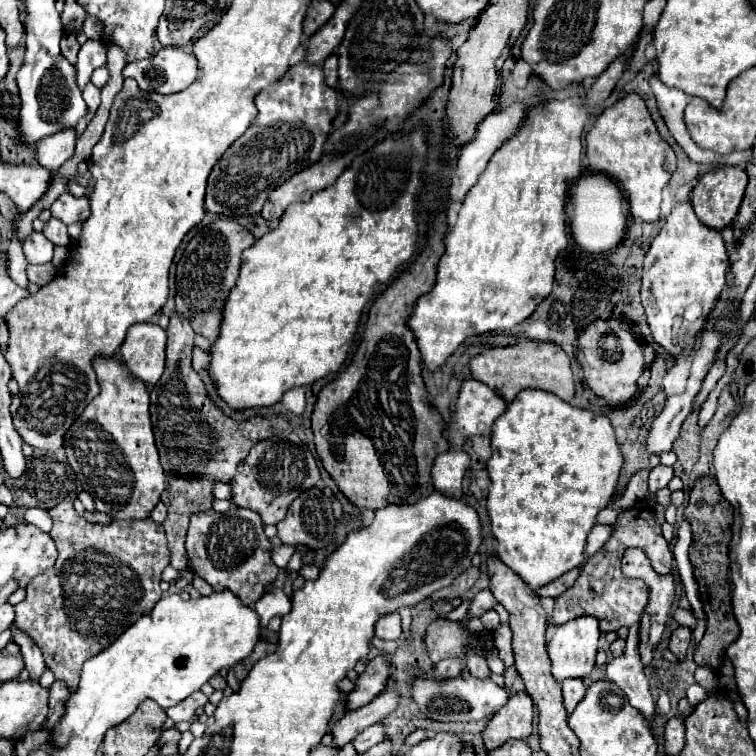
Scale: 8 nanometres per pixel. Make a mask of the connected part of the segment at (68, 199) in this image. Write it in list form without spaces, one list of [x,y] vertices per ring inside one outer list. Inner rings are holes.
[[[66,192],[50,206],[50,212],[64,224],[74,224],[74,222],[84,222],[90,216],[90,204],[86,198],[76,198]]]

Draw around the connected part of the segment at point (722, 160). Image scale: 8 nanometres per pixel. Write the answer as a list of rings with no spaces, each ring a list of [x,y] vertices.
[[[656,76],[650,78],[650,86],[658,100],[660,116],[664,118],[674,140],[682,146],[682,150],[688,154],[688,158],[692,162],[712,164],[712,166],[742,166],[752,160],[750,152],[732,152],[732,154],[722,156],[722,154],[708,152],[708,150],[702,150],[700,146],[696,146],[684,124],[684,108],[688,104],[688,96],[684,96],[684,92],[676,92],[674,88],[668,88],[666,84],[660,84],[656,80]]]

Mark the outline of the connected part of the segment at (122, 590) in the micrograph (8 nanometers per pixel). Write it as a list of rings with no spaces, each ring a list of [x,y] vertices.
[[[68,500],[50,508],[48,514],[54,522],[48,534],[56,542],[58,560],[50,570],[32,578],[32,582],[26,586],[26,598],[14,606],[14,624],[28,632],[28,636],[42,650],[46,666],[54,672],[55,678],[70,688],[70,682],[78,682],[80,668],[88,656],[94,656],[100,652],[100,648],[108,646],[108,642],[116,640],[116,630],[128,628],[136,618],[148,614],[162,598],[160,576],[170,562],[170,550],[166,544],[164,526],[156,524],[152,518],[136,522],[92,524],[84,520],[84,516],[78,516]]]

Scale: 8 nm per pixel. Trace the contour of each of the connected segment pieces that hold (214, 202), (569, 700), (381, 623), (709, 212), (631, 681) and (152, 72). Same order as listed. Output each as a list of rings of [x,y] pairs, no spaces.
[[[296,64],[282,80],[264,88],[254,104],[258,116],[250,128],[224,152],[208,176],[204,206],[212,214],[248,216],[262,210],[268,194],[320,158],[324,140],[332,132],[338,90],[324,84],[320,66]]]
[[[566,680],[566,682],[562,682],[566,712],[572,712],[576,708],[576,704],[584,698],[584,692],[586,692],[584,680]]]
[[[390,612],[390,614],[380,616],[380,620],[374,626],[374,636],[382,638],[382,640],[398,640],[402,636],[400,614],[398,612]]]
[[[716,168],[704,174],[692,190],[692,206],[698,220],[714,230],[724,230],[738,214],[748,184],[742,168]]]
[[[630,626],[630,634],[626,638],[626,650],[622,656],[612,658],[606,666],[606,678],[628,696],[632,706],[644,716],[648,724],[656,718],[656,706],[650,694],[650,680],[644,672],[644,664],[638,654],[638,626]]]
[[[162,48],[148,60],[128,64],[122,74],[134,78],[144,92],[174,94],[196,80],[196,56],[182,48]]]

